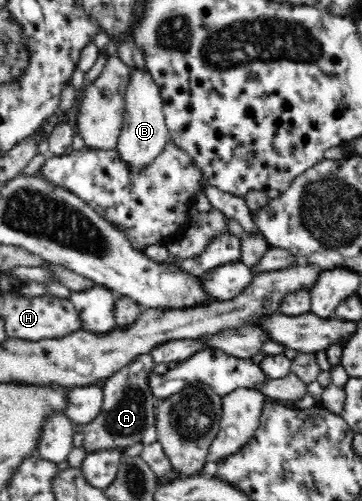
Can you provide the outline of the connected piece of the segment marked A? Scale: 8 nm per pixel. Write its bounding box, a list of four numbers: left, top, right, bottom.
[83,353,156,453]

